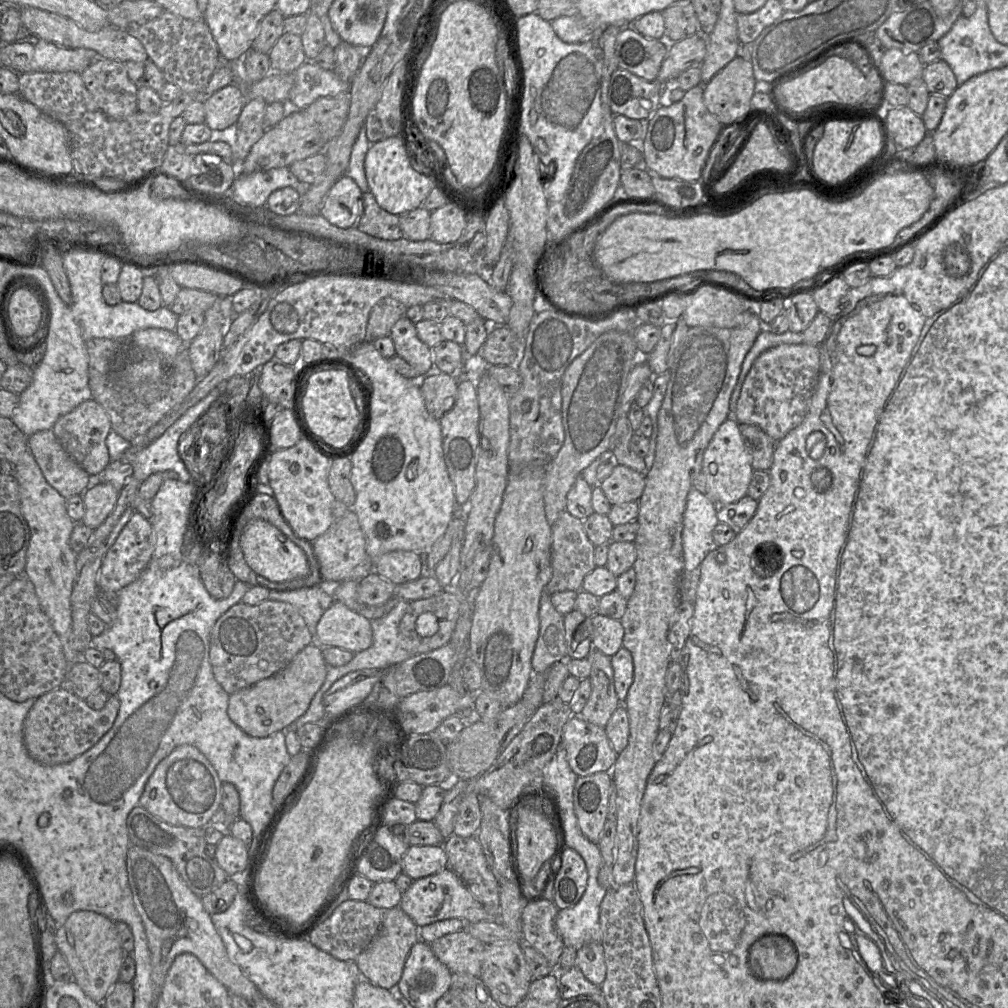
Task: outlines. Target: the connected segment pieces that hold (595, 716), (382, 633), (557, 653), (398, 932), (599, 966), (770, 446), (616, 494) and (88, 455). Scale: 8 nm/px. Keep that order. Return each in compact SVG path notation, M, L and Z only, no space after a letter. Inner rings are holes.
M593 649L586 658L591 664L591 694L580 716L605 728L613 712L623 703L616 694L611 657Z
M398 600L398 604L396 604L396 606L385 617L370 620L373 631L373 643L368 649L362 652L355 653L353 659L343 666L333 667L327 665L327 676L323 685L319 689L319 691L323 692L319 697L319 705L317 705L318 709L323 709L323 697L325 693L337 680L339 680L346 674L364 669L387 670L390 667L402 663L411 657L410 653L406 651L399 643L399 625L409 603L410 602L406 600Z
M546 590L540 598L539 619L539 635L531 660L533 673L547 672L556 662L568 659L564 616L554 608Z
M399 906L386 911L378 934L355 959L361 978L381 988L392 989L401 978L405 961L412 946L419 939L419 927Z
M589 942L577 950L576 966L591 983L601 986L606 977L602 943Z
M739 424L742 439L751 456L754 470L769 471L773 463L776 442L760 427L751 424Z
M615 464L611 474L597 485L613 506L639 501L645 484L645 474L627 466Z
M93 399L82 402L74 410L60 417L52 428L66 453L89 475L101 475L111 462L106 446L106 438L111 430L109 416Z

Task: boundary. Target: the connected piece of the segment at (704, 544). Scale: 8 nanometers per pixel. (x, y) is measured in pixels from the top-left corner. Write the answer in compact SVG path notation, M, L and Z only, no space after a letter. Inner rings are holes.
M693 487L688 492L682 530L685 571L698 571L702 561L715 547L713 530L719 520L714 504Z

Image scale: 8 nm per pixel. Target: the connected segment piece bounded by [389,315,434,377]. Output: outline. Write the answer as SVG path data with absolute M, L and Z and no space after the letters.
M405 315L393 325L389 336L394 342L396 355L416 369L420 377L434 371L432 349L419 339L415 324Z

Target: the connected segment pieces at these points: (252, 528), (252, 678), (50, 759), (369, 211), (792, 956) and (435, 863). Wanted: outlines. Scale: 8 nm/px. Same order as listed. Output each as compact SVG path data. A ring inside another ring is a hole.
M253 519L243 528L240 546L248 566L257 574L272 582L286 582L309 575L310 567L305 552L286 537L278 528Z
M265 600L258 605L235 604L215 623L210 633L210 663L216 681L229 694L250 687L282 671L307 645L313 642L303 617L287 602Z
M56 688L38 697L23 724L23 741L37 762L54 766L72 761L92 748L113 726L120 701L111 695L101 710L91 709L85 700L66 688Z
M371 192L362 194L362 215L355 227L368 235L384 240L397 240L403 237L399 215L381 208Z
M769 934L757 940L749 951L749 966L761 980L782 981L798 963L798 953L787 937Z
M443 845L410 846L403 858L403 873L413 880L439 873L448 868Z

